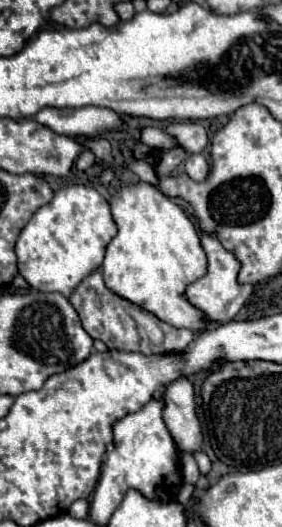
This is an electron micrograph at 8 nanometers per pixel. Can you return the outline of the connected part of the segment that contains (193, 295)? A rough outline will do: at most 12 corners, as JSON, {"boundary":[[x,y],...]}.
{"boundary":[[201,234],[209,268],[187,300],[211,322],[231,322],[257,284],[239,284],[239,260]]}

